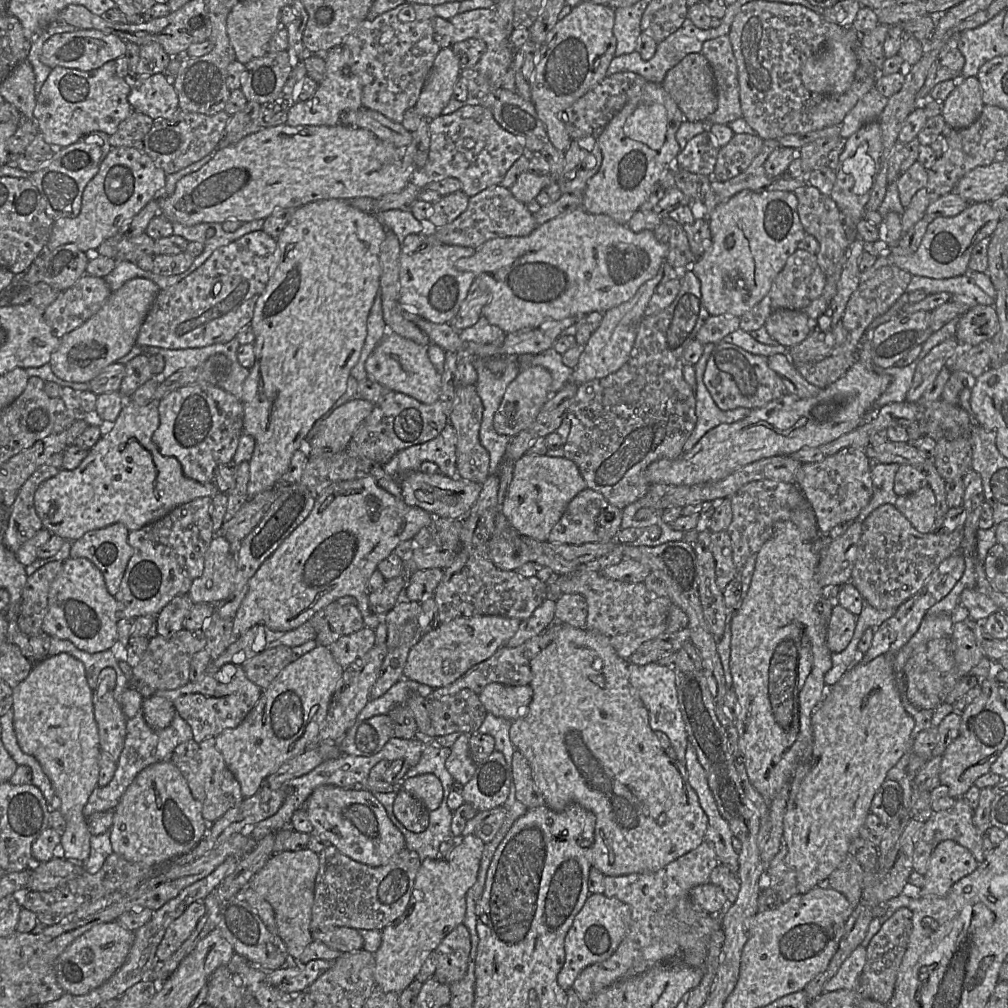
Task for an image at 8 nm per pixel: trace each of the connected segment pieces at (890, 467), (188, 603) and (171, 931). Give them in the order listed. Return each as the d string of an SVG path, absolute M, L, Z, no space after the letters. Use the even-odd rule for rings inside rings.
M875 463L871 468L871 478L873 485L873 494L869 503L861 510L857 517L857 521L863 520L869 514L883 504L893 504L898 498L893 490L894 478L899 464L881 464Z
M188 594L175 596L157 615L157 634L170 638L183 629L183 622L194 603Z
M203 901L193 902L181 916L171 922L157 947L155 959L159 962L167 961L188 939L205 911Z

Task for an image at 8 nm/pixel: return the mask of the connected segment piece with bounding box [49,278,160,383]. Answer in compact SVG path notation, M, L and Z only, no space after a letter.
M133 278L113 291L103 306L78 328L60 339L59 347L51 354L49 365L52 372L60 379L68 382L89 383L108 365L118 362L136 345L136 338L160 288L146 278Z

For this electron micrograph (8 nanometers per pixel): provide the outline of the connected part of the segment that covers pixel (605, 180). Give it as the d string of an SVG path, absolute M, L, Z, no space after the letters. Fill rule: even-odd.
M647 81L640 94L631 97L623 109L613 117L598 134L598 145L602 153L601 165L583 191L583 208L592 214L606 214L617 223L627 225L633 214L657 187L664 172L675 163L681 149L676 133L684 121L684 115L661 84ZM639 104L661 104L666 109L666 139L662 147L653 150L647 145L628 138L623 131L626 119Z

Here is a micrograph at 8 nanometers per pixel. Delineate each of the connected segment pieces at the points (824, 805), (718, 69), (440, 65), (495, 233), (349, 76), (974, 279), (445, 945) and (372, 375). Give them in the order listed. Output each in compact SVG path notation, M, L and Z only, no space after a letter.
M882 654L867 663L855 663L825 692L811 716L811 754L794 771L783 819L782 844L787 848L786 863L795 872L798 895L824 885L843 862L853 840L859 836L876 792L887 772L901 757L912 751L911 732L915 721L903 707L893 664L895 654Z
M729 36L705 41L701 53L712 68L718 98L716 111L704 123L728 125L742 117L738 68Z
M451 47L441 48L414 106L415 110L428 120L441 115L453 97L454 85L460 72L458 60Z
M498 184L469 197L467 209L453 222L437 227L434 235L442 244L477 249L493 238L529 235L538 226L533 215L524 203L513 196L509 188Z
M342 45L335 46L325 53L324 61L324 79L318 83L317 90L311 98L292 105L285 122L287 125L336 126L340 124L340 114L344 110L362 107L362 85L360 78L351 72L349 49Z
M968 270L966 274L944 279L925 276L912 276L905 292L924 290L935 294L947 292L951 301L961 306L961 314L976 305L993 305L996 296L995 288L985 272Z
M462 923L451 931L435 949L434 977L447 985L463 979L467 973L470 951L470 933Z
M387 332L376 346L365 362L365 370L368 379L382 384L392 392L403 393L424 404L440 400L442 375L430 361L428 347L394 332Z

